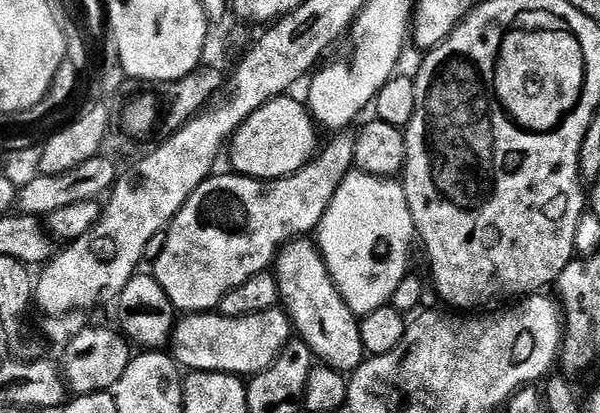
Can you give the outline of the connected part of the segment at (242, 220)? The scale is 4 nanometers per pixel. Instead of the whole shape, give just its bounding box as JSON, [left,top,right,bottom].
[153,131,356,314]

